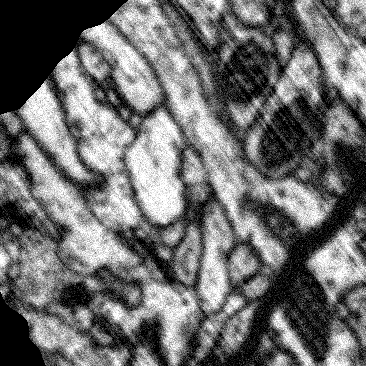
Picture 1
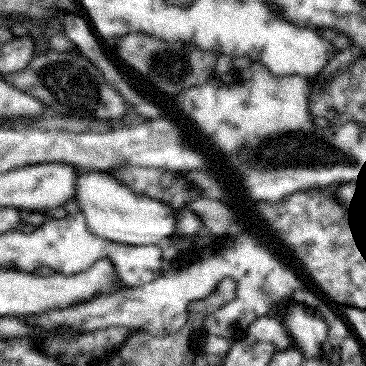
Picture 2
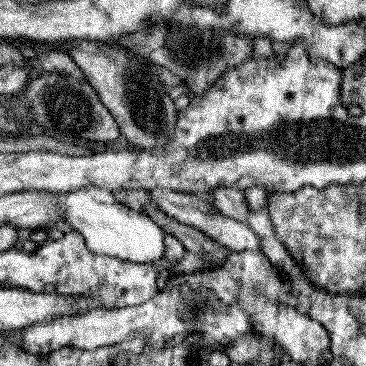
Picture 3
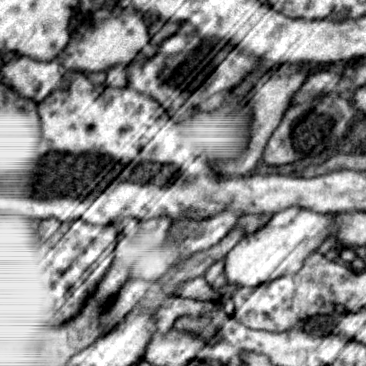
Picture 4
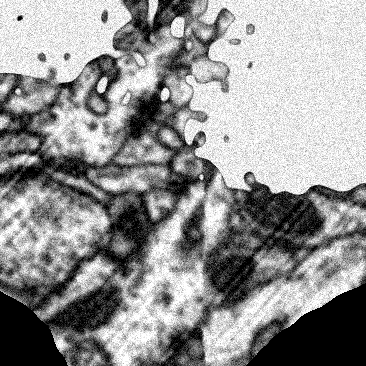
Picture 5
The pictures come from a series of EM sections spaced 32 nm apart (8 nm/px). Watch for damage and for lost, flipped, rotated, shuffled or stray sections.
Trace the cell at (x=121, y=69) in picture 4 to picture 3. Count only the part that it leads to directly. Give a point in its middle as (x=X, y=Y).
(x=263, y=48)

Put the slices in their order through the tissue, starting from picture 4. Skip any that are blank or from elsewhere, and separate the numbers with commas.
4, 3, 1, 2, 5

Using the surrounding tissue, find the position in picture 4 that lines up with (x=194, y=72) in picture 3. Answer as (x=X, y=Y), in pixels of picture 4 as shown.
(x=185, y=99)

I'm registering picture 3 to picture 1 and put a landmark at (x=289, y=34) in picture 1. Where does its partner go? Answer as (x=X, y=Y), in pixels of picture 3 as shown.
(x=52, y=53)

